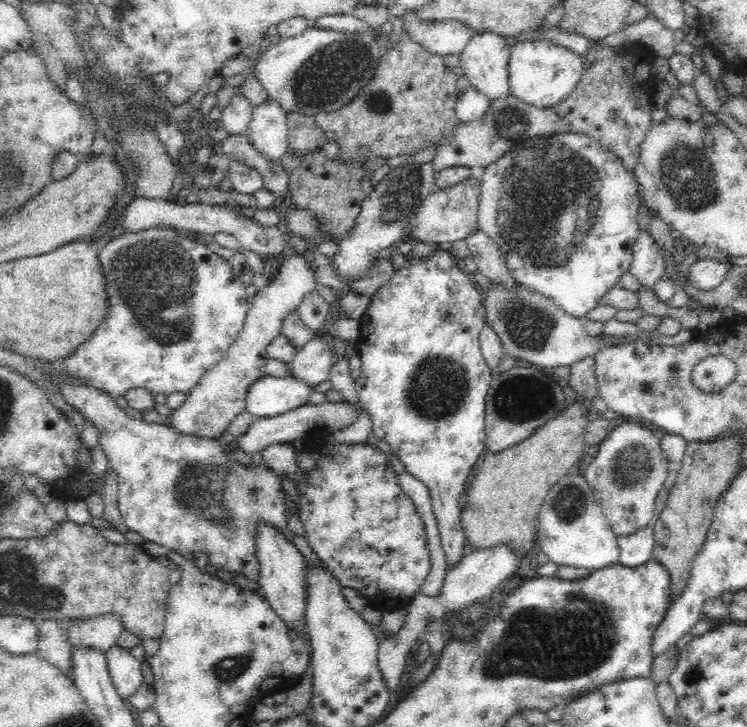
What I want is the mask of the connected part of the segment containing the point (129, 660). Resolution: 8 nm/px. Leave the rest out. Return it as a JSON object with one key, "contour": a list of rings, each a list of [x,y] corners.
{"contour":[[[112,646],[105,653],[108,661],[108,670],[115,689],[123,698],[130,698],[142,688],[144,677],[142,677],[141,659],[134,657],[130,650]]]}

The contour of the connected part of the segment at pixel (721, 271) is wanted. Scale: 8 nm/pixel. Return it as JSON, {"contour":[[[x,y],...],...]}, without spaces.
{"contour":[[[696,259],[689,268],[689,281],[698,292],[715,290],[725,280],[730,267],[714,259]]]}

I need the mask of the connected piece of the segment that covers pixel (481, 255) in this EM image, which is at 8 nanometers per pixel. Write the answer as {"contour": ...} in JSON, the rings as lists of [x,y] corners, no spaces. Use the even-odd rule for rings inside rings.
{"contour":[[[478,230],[465,238],[467,248],[474,256],[477,271],[492,282],[504,284],[505,288],[514,288],[516,281],[510,273],[500,252],[500,247],[484,231]]]}

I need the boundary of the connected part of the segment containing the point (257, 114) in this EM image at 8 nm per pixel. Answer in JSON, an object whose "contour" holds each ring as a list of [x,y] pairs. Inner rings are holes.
{"contour":[[[273,100],[254,108],[243,136],[266,160],[280,162],[289,152],[287,112]]]}

